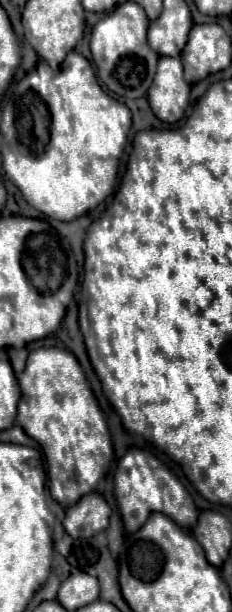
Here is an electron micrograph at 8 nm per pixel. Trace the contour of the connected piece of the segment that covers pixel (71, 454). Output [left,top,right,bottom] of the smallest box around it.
[16,347,112,507]

